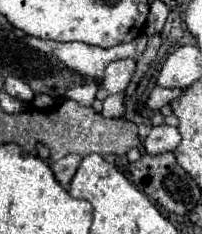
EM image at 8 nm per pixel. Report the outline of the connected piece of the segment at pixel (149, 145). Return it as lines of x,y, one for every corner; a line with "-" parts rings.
160,124
154,126
152,132
144,140
144,148
148,154
162,154
172,152
180,144
180,132
174,126

